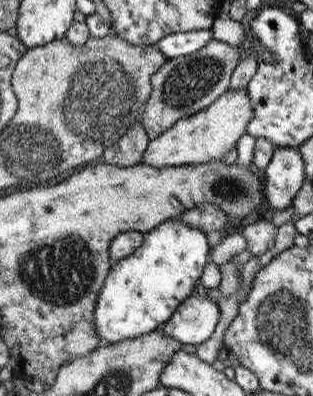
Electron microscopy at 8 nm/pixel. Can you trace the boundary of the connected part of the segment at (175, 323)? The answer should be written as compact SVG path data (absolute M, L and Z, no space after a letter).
M199 286L197 292L177 304L177 312L173 312L163 330L181 344L199 346L213 334L215 326L219 324L219 318L219 302L211 300L207 290Z

